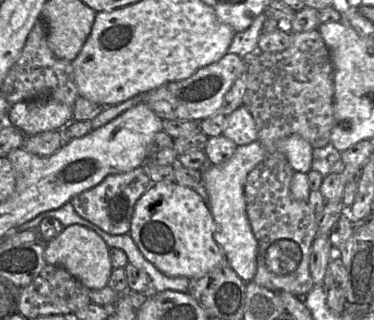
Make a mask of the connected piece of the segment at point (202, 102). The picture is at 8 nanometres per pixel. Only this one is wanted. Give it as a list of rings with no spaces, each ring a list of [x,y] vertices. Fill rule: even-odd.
[[[227,53],[218,61],[198,69],[192,76],[173,81],[144,94],[145,102],[161,119],[201,122],[219,112],[226,93],[235,80],[247,71],[247,61]]]

